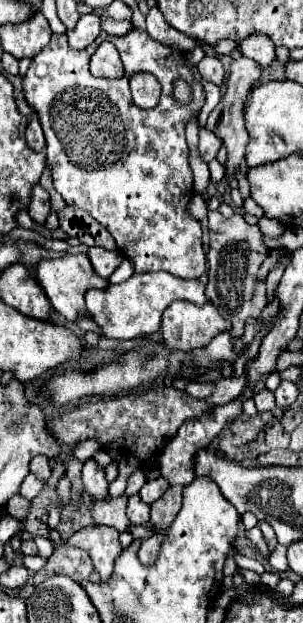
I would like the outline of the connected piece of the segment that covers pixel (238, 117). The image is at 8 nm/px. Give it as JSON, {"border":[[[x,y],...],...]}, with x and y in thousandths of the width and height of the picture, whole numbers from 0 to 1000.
{"border":[[[792,91],[785,98],[766,98],[759,117],[746,124],[746,149],[733,152],[726,165],[713,169],[713,175],[693,181],[680,204],[693,204],[693,210],[706,210],[706,217],[719,217],[739,226],[739,236],[752,239],[752,258],[746,258],[746,274],[759,281],[772,281],[772,274],[792,268],[792,262],[805,258],[812,249],[812,233],[818,233],[818,210],[805,201],[805,172],[812,172],[812,159],[818,149],[838,140],[838,130],[858,124],[865,108],[851,101],[838,101],[832,95]]]}

